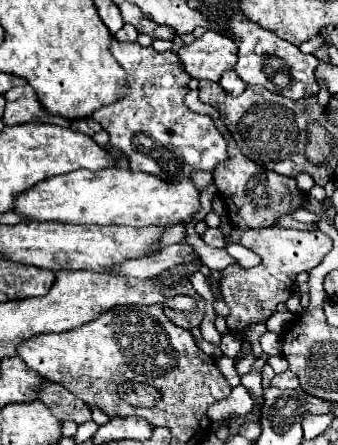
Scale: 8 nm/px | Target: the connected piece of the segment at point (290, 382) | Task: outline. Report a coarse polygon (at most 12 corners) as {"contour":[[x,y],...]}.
{"contour":[[290,370],[276,374],[272,386],[298,388],[300,380]]}

